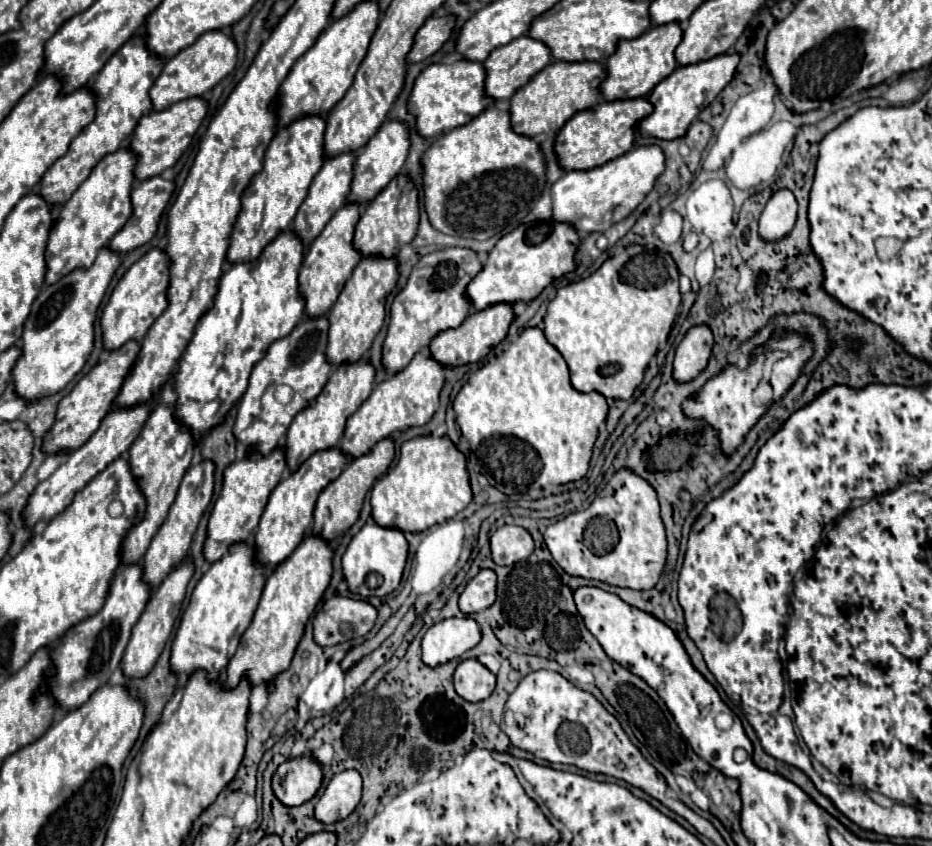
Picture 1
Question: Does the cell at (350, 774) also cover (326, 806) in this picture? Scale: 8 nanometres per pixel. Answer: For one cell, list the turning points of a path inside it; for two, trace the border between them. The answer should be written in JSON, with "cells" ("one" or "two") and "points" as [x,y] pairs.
{"cells":"one","points":[[333,787]]}

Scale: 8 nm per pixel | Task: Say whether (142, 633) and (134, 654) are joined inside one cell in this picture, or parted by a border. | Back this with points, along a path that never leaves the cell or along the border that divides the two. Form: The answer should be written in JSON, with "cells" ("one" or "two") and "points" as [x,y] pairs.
{"cells":"one","points":[[133,644]]}

